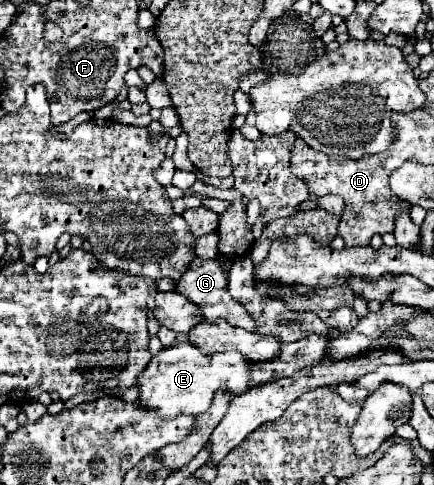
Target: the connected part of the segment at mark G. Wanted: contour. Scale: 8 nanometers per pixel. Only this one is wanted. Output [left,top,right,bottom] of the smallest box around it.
[177,256,259,332]

